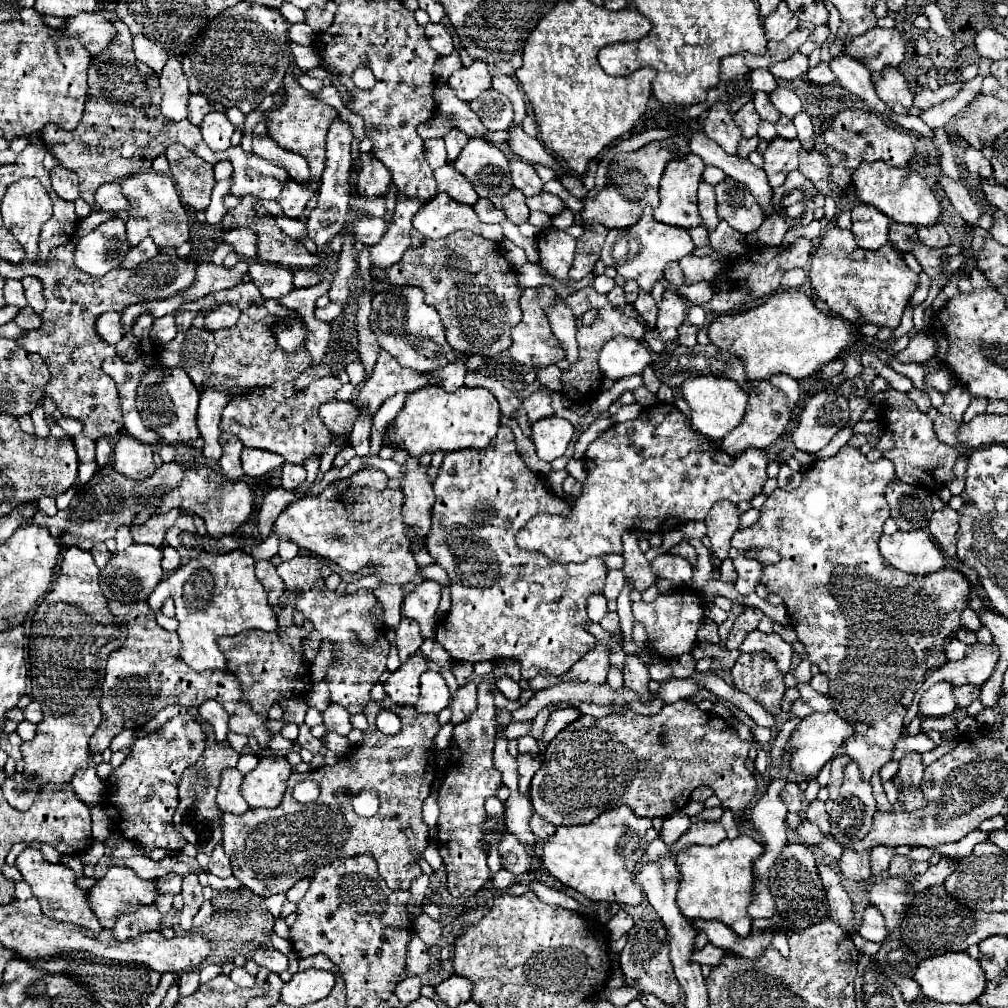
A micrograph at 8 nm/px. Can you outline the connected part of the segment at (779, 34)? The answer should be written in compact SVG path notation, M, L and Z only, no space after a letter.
M780 1L776 11L764 17L764 25L768 41L782 41L788 33L792 33L798 27L798 17L788 9L786 1Z

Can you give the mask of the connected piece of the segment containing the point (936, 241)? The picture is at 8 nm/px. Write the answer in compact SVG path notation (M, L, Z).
M938 223L934 227L918 227L918 237L928 247L946 247L950 245L946 229Z

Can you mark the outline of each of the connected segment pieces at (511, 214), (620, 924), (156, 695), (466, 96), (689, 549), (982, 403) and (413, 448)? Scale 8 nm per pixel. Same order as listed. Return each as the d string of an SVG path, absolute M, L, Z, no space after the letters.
M514 189L510 191L510 195L504 195L504 197L498 197L498 199L490 199L494 203L496 209L502 209L504 215L520 225L520 223L526 223L528 221L528 215L530 215L530 209L526 207L526 197L522 195L522 191Z
M620 909L610 921L608 921L608 933L610 933L610 939L620 939L622 935L626 935L634 925L634 919L624 911Z
M110 603L110 611L120 617L122 623L128 625L128 637L118 651L108 655L106 675L102 683L102 723L96 733L90 737L90 753L102 753L110 747L114 735L118 735L124 727L142 727L146 725L158 711L168 705L184 705L198 707L206 699L216 699L230 715L230 731L242 733L248 737L256 737L262 749L268 749L274 733L266 727L268 717L254 713L250 703L246 701L238 679L230 671L194 671L180 659L182 641L178 633L170 633L156 623L154 613L146 603Z
M474 61L470 67L462 67L462 69L454 71L448 79L448 85L454 87L458 99L470 103L482 91L492 87L490 81L492 81L492 77L490 77L490 71L488 71L486 63Z
M682 541L680 545L676 545L676 547L672 547L670 549L670 553L674 553L674 555L682 555L682 557L686 557L692 565L696 563L696 559L698 559L698 555L696 555L696 549L688 543L688 541Z
M982 397L972 399L970 407L968 407L968 409L966 409L966 413L964 413L964 421L972 421L976 415L984 413L984 411L986 411L986 405L988 405L988 399L982 399Z
M422 387L408 395L404 409L394 419L394 427L386 429L384 443L402 447L412 455L434 451L462 451L462 449L484 449L496 437L500 427L500 407L496 397L488 389L460 387L454 393L442 387Z

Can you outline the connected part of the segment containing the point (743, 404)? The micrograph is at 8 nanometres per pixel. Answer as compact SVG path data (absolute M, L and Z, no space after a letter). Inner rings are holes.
M712 375L690 377L682 385L682 395L692 409L690 413L692 425L714 443L722 441L724 435L728 435L732 429L736 429L742 423L746 407L748 407L748 397L750 397L750 393L742 389L736 381L724 379L724 377L712 377Z

